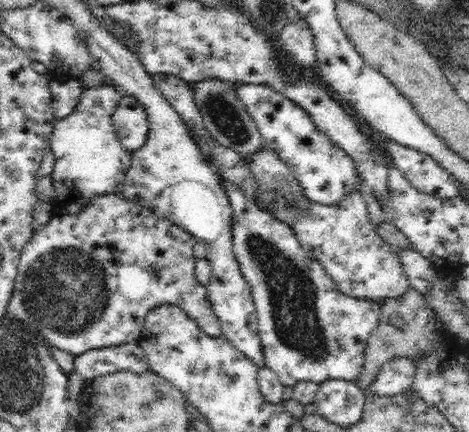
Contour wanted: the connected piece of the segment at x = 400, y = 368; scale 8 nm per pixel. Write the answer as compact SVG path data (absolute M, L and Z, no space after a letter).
M406 356L395 357L379 369L370 390L379 396L393 396L412 388L416 373L416 361Z

